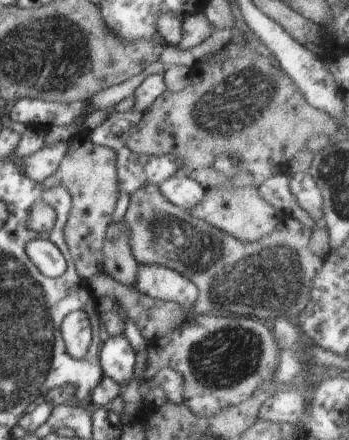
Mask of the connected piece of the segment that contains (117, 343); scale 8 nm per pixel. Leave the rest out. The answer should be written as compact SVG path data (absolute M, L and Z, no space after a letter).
M127 334L110 336L107 342L105 342L99 358L101 358L103 376L113 378L115 382L119 382L123 387L133 378L135 352Z

